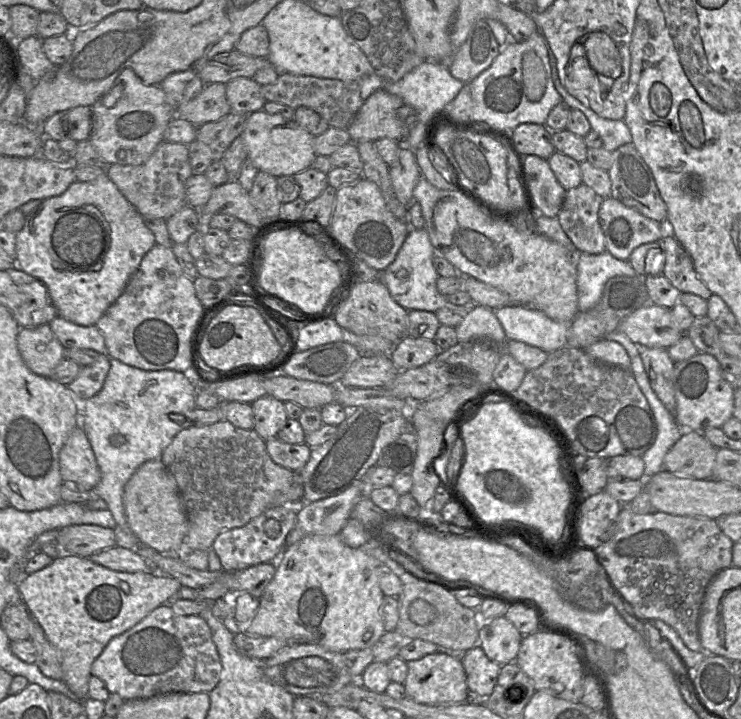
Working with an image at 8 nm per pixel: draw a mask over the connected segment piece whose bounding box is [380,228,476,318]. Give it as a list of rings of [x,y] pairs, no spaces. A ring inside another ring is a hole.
[[[411,228],[394,261],[380,272],[381,280],[386,285],[393,300],[407,311],[436,312],[439,309],[448,309],[464,318],[474,308],[476,303],[471,301],[465,305],[455,305],[450,303],[446,296],[441,295],[437,291],[436,281],[439,275],[433,265],[435,254],[435,249],[425,228]]]

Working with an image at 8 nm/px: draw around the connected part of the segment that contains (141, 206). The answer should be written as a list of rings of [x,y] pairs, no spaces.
[[[163,141],[140,165],[108,164],[105,173],[144,219],[167,220],[186,204],[186,181],[193,175],[188,145]]]

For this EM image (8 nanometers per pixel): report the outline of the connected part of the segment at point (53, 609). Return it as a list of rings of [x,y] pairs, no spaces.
[[[61,553],[46,567],[24,575],[18,582],[18,600],[27,608],[34,621],[41,627],[47,640],[60,655],[62,681],[79,701],[88,696],[91,665],[101,654],[109,641],[131,629],[157,607],[170,603],[179,589],[180,581],[170,575],[153,570],[140,572],[119,572],[93,562],[89,557]]]

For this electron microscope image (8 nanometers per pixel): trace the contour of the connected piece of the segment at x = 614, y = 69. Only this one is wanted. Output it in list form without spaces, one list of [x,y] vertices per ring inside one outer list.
[[[604,32],[587,33],[577,40],[583,43],[586,58],[592,69],[607,77],[617,78],[623,70],[623,60],[613,39]]]

